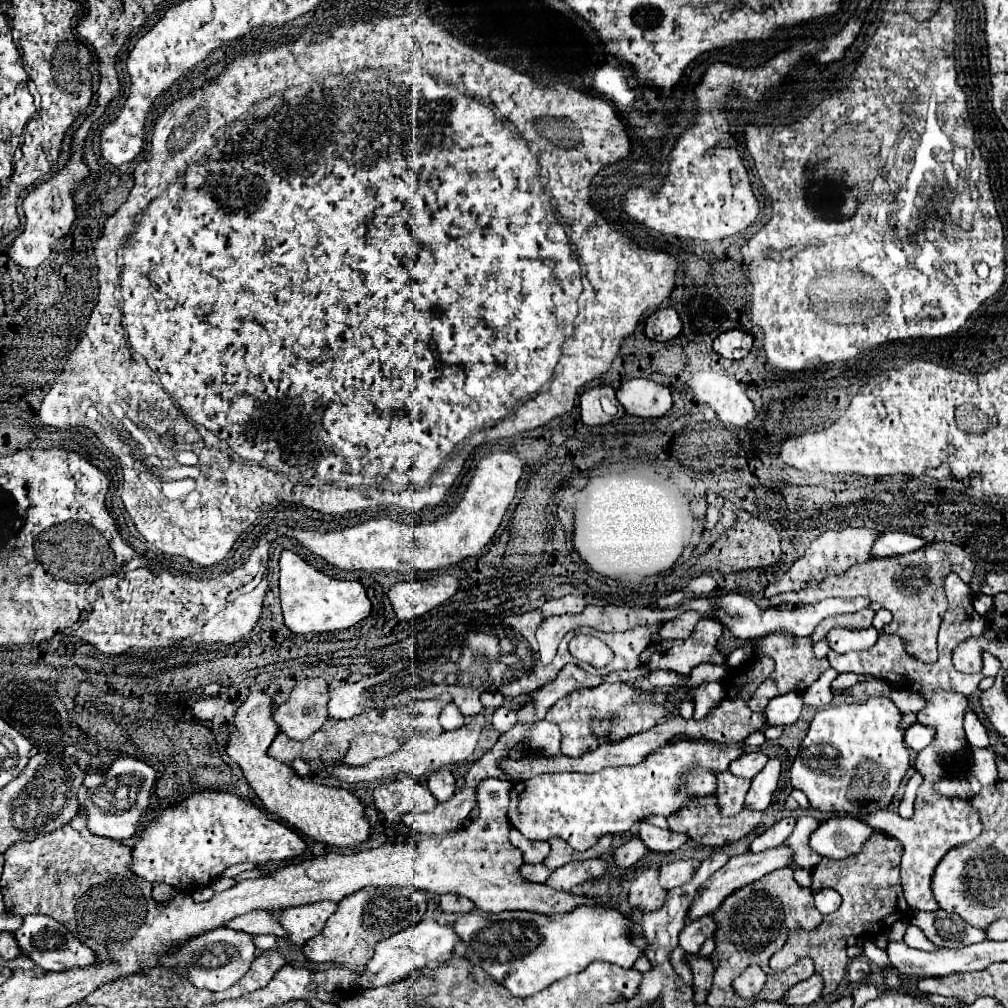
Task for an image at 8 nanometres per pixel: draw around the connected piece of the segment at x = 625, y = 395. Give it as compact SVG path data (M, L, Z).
M643 378L627 380L617 390L617 400L623 404L627 414L641 418L661 418L673 406L671 392L667 386Z

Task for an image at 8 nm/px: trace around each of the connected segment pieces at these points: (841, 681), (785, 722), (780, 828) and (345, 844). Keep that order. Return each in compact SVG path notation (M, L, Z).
M839 674L833 680L831 690L845 690L845 688L849 688L849 686L853 686L853 684L861 682L861 680L875 680L875 678L873 676L859 676L859 674Z
M789 692L783 696L775 696L763 716L767 720L767 726L789 726L799 720L799 712L803 708L803 698L797 692Z
M783 818L779 822L775 822L763 834L759 834L753 840L751 850L761 852L761 850L769 850L769 848L775 848L783 844L787 836L793 832L793 828L795 828L795 818Z
M251 692L235 714L235 732L229 734L227 754L243 770L249 786L261 798L265 810L281 816L301 834L339 848L355 848L371 838L371 824L365 820L361 802L343 788L329 788L305 780L283 762L267 756L269 744L275 740L279 728L273 720L273 696L267 692Z

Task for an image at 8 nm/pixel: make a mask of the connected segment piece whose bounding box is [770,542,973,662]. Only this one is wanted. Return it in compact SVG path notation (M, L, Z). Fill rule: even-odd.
M929 542L923 548L901 554L901 556L889 556L889 558L871 558L867 562L851 566L845 574L839 576L827 576L823 580L811 580L807 588L799 592L787 592L770 598L771 605L778 607L799 606L799 604L813 604L821 602L829 596L839 596L839 598L855 598L855 596L865 596L871 602L879 604L881 608L889 610L893 614L893 620L889 622L889 634L897 634L905 642L907 654L921 662L935 662L938 659L937 635L943 614L947 610L947 600L943 582L945 576L951 572L949 566L959 566L959 576L963 582L971 582L973 578L973 562L965 554L965 550L957 544L949 542ZM911 568L921 570L921 582L913 586L913 578L907 576Z

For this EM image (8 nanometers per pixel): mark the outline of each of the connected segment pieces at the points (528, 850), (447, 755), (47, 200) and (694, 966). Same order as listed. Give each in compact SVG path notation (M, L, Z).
M511 830L511 844L515 844L523 852L523 862L527 864L539 864L545 860L549 854L549 844L547 842L535 842L527 840L519 830Z
M477 714L477 716L469 718L469 722L463 728L457 728L457 730L451 730L451 732L443 732L437 738L427 738L427 736L423 736L423 738L409 738L395 754L391 754L387 758L373 760L367 766L345 766L345 764L339 764L339 766L329 766L327 772L333 778L339 778L343 782L387 780L387 778L393 778L399 772L409 772L409 774L415 774L415 776L423 776L423 774L435 772L437 768L443 768L443 766L449 766L449 764L457 764L457 762L465 762L475 752L477 738L479 738L479 734L483 732L485 726L487 726L485 716Z
M83 142L76 145L75 151L72 151L70 160L68 161L55 178L51 178L47 182L42 182L39 186L35 186L23 200L23 212L25 212L25 228L23 232L13 240L13 244L7 248L9 258L23 266L23 268L35 268L39 266L49 254L51 254L51 246L63 238L73 220L75 220L75 202L73 202L73 184L81 182L83 178L89 176L89 168L85 166L83 160Z
M687 956L687 966L693 972L693 1002L703 1004L711 984L713 984L713 964L709 958L697 958L697 956Z

